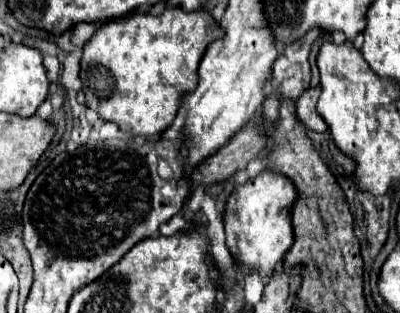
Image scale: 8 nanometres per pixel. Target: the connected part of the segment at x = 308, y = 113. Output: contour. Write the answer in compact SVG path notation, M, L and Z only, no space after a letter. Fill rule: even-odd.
M309 88L305 90L299 100L295 102L295 112L299 116L299 120L309 128L309 130L315 130L315 132L325 132L327 130L327 124L323 122L323 118L319 118L317 110L315 110L315 104L317 104L317 98L319 98L319 88Z

